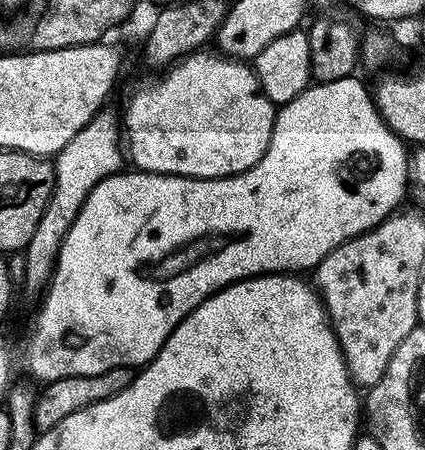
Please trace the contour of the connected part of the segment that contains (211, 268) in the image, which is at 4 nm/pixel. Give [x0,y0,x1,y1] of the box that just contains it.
[23,76,409,384]

